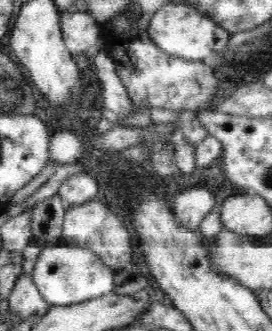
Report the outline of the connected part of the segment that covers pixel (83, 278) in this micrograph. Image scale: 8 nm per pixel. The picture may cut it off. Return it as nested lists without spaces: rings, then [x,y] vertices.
[[[42,246],[32,279],[49,305],[67,306],[96,296],[113,293],[115,272],[106,266],[90,249],[79,246]]]

